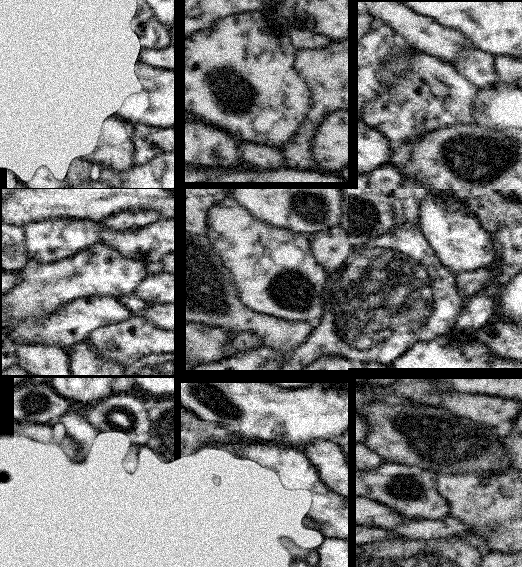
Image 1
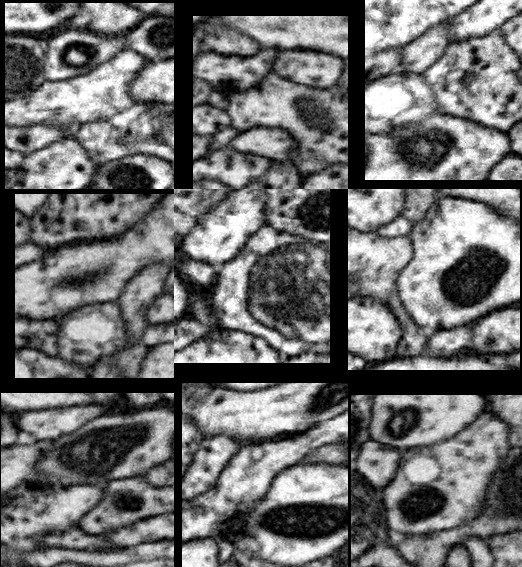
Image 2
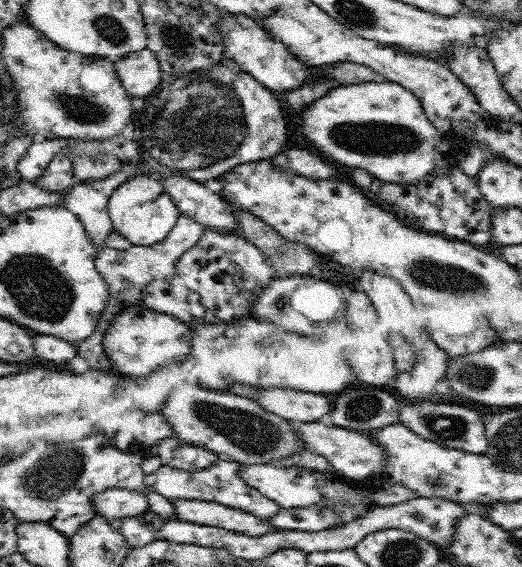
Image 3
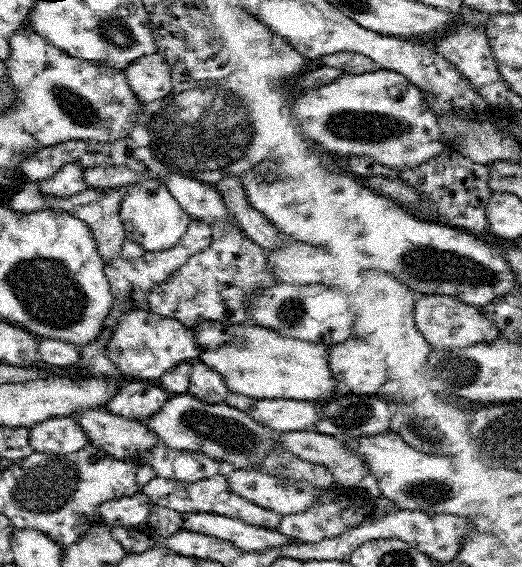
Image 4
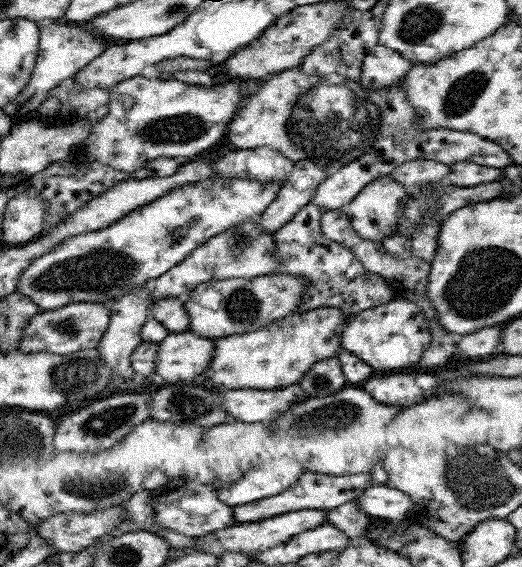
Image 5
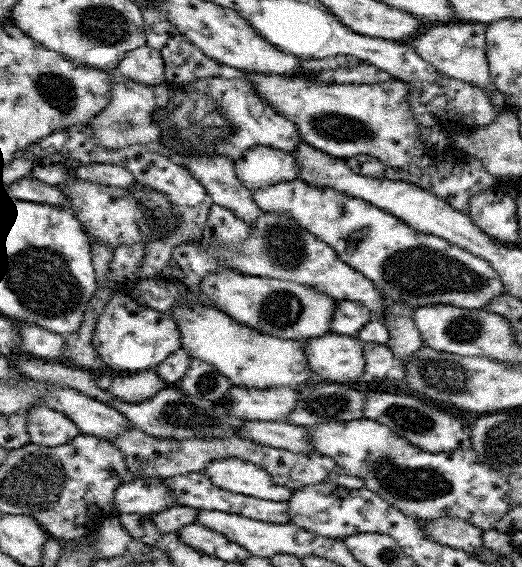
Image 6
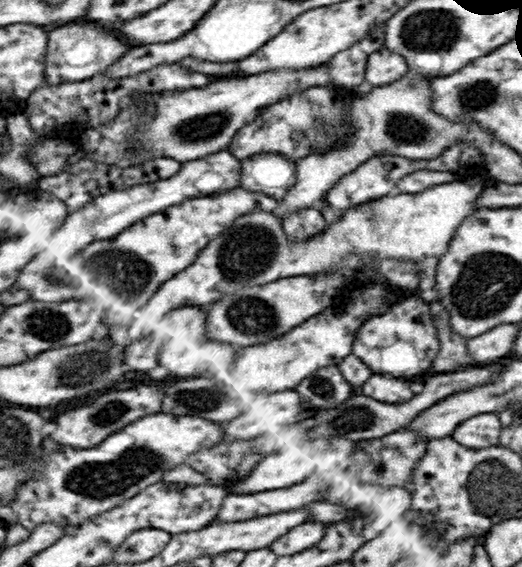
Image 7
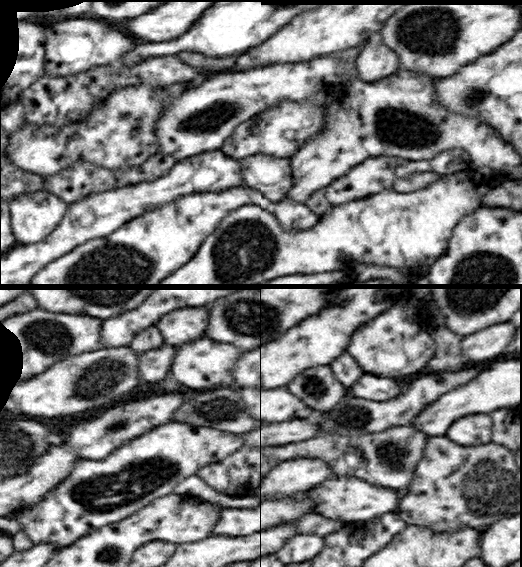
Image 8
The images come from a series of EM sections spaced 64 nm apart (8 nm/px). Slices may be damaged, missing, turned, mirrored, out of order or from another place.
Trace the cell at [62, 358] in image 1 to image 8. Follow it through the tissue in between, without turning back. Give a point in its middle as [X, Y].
[514, 535]

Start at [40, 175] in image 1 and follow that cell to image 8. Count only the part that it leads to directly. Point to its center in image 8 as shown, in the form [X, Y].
[199, 363]

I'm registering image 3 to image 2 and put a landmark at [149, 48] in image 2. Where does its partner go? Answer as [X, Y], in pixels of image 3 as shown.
[383, 422]

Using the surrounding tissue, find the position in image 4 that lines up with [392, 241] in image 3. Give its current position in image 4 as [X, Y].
[395, 232]

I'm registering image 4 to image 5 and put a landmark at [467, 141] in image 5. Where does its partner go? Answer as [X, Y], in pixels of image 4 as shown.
[64, 149]

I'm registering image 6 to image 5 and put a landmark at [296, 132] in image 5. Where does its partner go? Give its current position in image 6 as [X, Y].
[231, 133]

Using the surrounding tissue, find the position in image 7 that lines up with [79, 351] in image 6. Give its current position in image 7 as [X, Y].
[448, 356]

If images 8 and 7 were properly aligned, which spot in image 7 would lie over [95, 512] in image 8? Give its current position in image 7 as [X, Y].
[91, 501]

